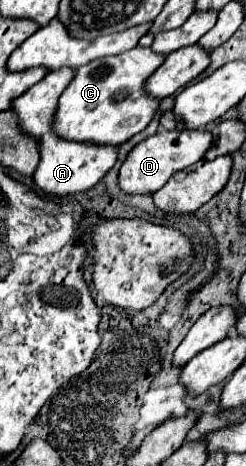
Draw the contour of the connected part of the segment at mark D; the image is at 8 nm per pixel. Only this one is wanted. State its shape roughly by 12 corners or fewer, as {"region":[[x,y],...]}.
{"region":[[159,131],[129,151],[127,195],[161,189],[197,163],[211,131]]}

